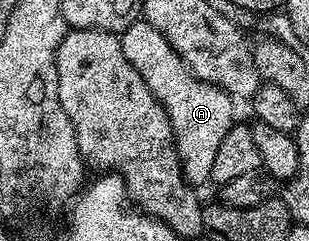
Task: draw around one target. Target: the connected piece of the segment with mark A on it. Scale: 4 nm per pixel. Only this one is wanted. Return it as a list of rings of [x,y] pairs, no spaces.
[[[145,20],[132,23],[127,30],[122,31],[120,37],[124,56],[128,56],[128,64],[132,64],[132,68],[136,68],[136,72],[140,72],[140,76],[148,84],[152,96],[156,96],[156,100],[168,112],[170,123],[174,129],[174,139],[178,145],[178,159],[182,165],[182,175],[194,188],[201,187],[201,182],[209,183],[212,163],[216,160],[216,151],[220,149],[220,144],[223,142],[228,128],[232,128],[236,124],[235,99],[223,92],[219,86],[213,86],[197,78],[184,64],[184,60],[180,60],[180,56],[174,51],[172,44],[168,44],[166,37],[160,32],[156,32],[156,28],[152,28],[152,24],[148,24]]]

